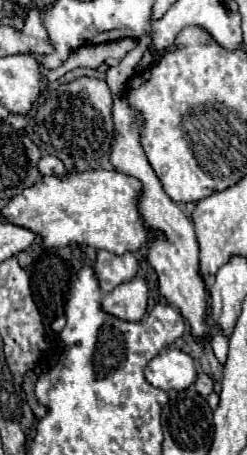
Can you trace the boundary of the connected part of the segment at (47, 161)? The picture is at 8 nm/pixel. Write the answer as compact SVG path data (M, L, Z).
M46 155L46 157L42 157L42 163L38 163L38 169L42 171L42 175L62 177L62 173L64 173L64 163L62 163L58 157Z

